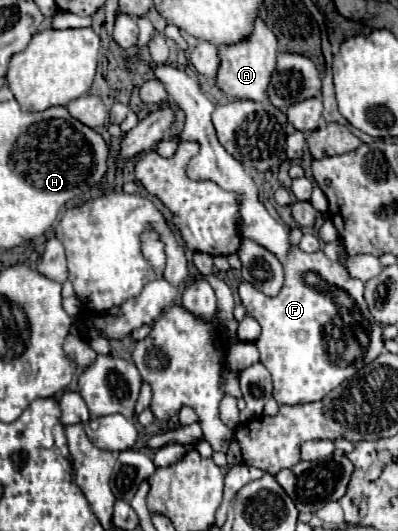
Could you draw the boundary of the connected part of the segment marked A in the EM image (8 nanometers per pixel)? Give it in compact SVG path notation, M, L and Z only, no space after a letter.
M256 18L254 28L246 40L240 40L238 44L228 44L228 46L218 46L220 54L220 66L216 74L216 84L218 88L234 98L250 98L256 102L262 102L266 98L266 88L270 82L270 74L276 68L276 36L266 28L266 24Z

